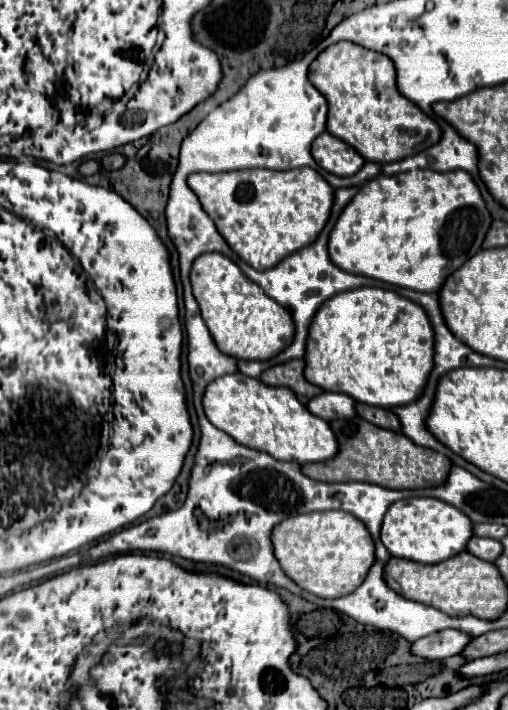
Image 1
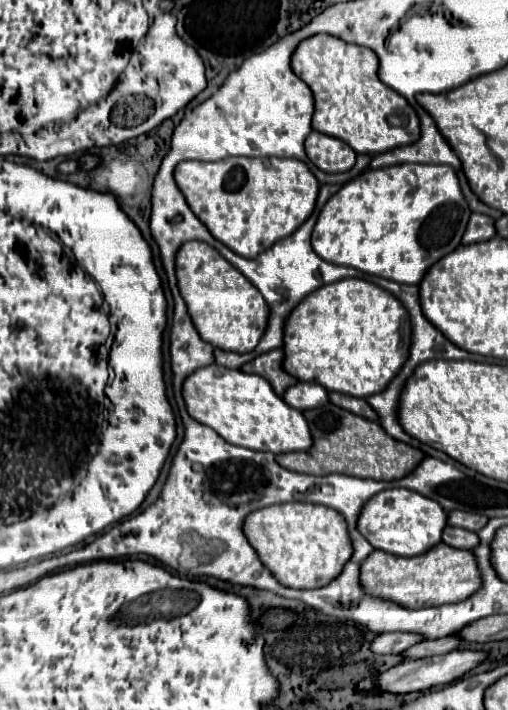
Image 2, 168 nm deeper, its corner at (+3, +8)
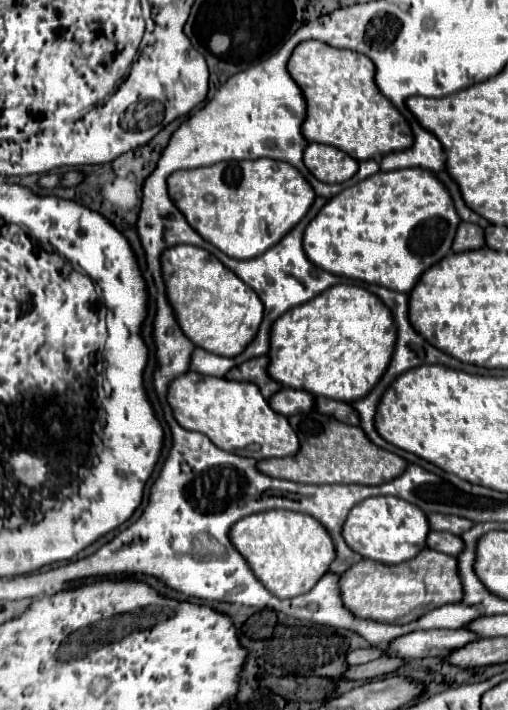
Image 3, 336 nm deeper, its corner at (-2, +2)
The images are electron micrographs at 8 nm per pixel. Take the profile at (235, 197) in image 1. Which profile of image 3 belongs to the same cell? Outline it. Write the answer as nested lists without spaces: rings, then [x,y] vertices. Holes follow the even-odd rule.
[[[254,159],[254,161],[224,161],[212,167],[196,167],[174,171],[168,177],[168,195],[172,203],[186,217],[188,225],[198,231],[198,235],[218,247],[232,259],[252,259],[262,255],[266,249],[276,245],[310,209],[316,195],[302,173],[284,161],[274,159]]]

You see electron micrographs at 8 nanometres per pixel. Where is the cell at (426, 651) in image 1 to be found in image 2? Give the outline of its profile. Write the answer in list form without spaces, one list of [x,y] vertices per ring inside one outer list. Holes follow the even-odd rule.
[[[383,633],[375,637],[373,641],[373,651],[375,653],[403,653],[411,645],[417,645],[421,635],[411,635],[411,633]]]

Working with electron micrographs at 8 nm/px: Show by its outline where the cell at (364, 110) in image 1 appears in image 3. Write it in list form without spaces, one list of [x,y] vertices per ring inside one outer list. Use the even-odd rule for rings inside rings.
[[[306,41],[294,49],[288,61],[288,73],[306,101],[302,135],[310,143],[338,147],[356,161],[408,149],[414,143],[406,119],[378,91],[374,83],[374,63],[366,55],[336,49],[320,41]]]

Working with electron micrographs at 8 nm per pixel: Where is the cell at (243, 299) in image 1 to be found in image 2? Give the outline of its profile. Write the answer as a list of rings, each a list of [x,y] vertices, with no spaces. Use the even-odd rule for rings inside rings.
[[[187,241],[177,253],[177,281],[201,339],[235,353],[251,353],[259,345],[269,323],[269,307],[259,289],[221,259],[221,253],[203,241]]]

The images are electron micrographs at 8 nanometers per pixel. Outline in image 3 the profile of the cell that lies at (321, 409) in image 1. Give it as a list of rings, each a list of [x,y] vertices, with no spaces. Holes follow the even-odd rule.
[[[282,387],[278,393],[274,393],[274,397],[270,397],[270,407],[280,413],[280,415],[296,415],[296,413],[310,413],[314,399],[310,393],[302,391],[302,389],[290,389],[290,387]]]

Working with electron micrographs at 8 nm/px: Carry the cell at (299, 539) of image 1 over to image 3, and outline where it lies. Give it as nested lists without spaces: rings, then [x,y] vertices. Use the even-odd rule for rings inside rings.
[[[264,511],[232,525],[228,537],[244,555],[252,573],[278,599],[290,599],[308,593],[314,583],[328,573],[334,561],[334,545],[328,531],[314,517],[294,511]]]

